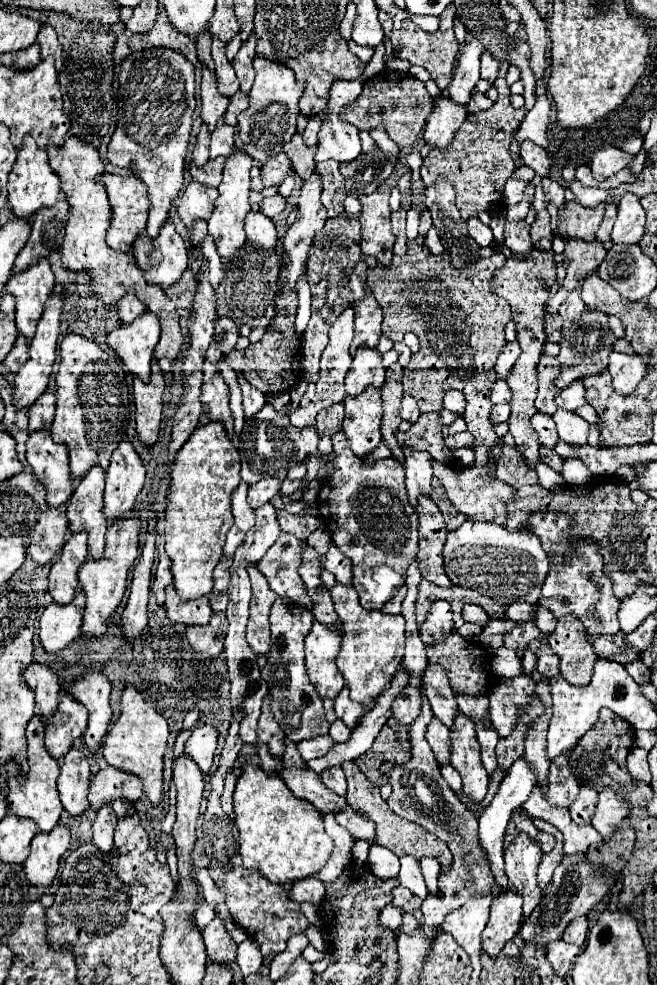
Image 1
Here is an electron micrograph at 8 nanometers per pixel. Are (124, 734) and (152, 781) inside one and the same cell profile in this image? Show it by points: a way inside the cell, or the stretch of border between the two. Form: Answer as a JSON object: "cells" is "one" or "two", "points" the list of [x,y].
{"cells":"one","points":[[136,758]]}

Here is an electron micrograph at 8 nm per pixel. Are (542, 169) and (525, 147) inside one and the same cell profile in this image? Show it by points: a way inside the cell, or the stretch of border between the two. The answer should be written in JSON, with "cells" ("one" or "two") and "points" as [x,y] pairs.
{"cells":"one","points":[[539,159]]}

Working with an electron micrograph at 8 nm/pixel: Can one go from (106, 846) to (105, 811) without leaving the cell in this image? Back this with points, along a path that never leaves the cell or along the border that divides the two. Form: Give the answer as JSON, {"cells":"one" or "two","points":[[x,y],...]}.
{"cells":"one","points":[[106,833],[102,824]]}

